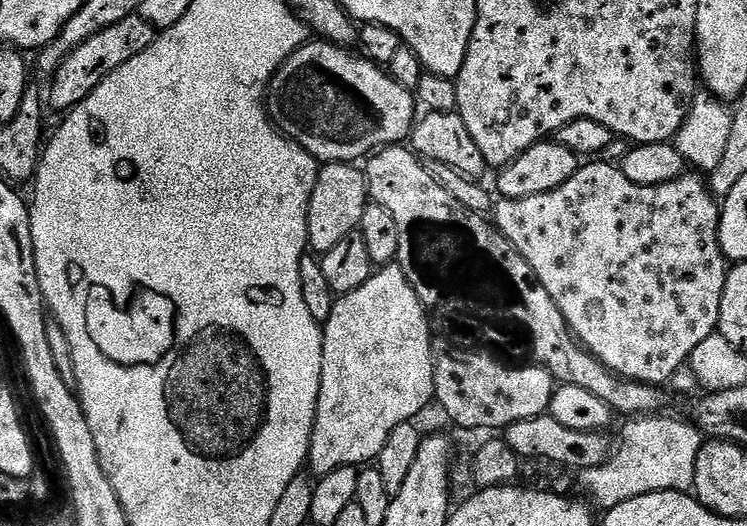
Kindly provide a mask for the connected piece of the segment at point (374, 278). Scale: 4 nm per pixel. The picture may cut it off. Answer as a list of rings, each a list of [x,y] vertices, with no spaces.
[[[393,262],[385,264],[379,270],[373,271],[372,276],[366,282],[362,282],[362,286],[358,286],[358,290],[353,292],[345,292],[333,303],[330,318],[322,325],[324,334],[324,345],[322,346],[322,382],[320,383],[320,393],[318,394],[318,406],[316,407],[316,417],[314,418],[314,426],[312,427],[312,437],[310,438],[310,450],[308,451],[307,467],[316,471],[317,477],[330,474],[339,468],[356,468],[357,466],[368,466],[373,463],[382,454],[382,446],[386,446],[386,438],[390,438],[390,430],[394,430],[394,426],[399,424],[407,424],[415,421],[416,415],[423,410],[429,403],[434,400],[433,386],[434,373],[436,372],[436,364],[432,360],[432,340],[434,341],[434,333],[428,323],[427,316],[424,315],[424,307],[418,298],[418,294],[414,294],[414,286],[410,286],[410,282],[406,282],[406,278],[402,274],[400,265]]]

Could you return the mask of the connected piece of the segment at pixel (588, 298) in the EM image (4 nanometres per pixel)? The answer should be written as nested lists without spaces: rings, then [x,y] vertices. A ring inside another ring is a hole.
[[[603,162],[585,163],[570,178],[570,182],[562,182],[558,190],[546,190],[546,194],[534,194],[530,198],[517,200],[497,199],[494,204],[494,223],[499,232],[506,237],[530,262],[530,270],[542,282],[546,294],[554,300],[554,306],[562,314],[568,330],[576,337],[579,343],[587,348],[588,352],[598,362],[609,368],[617,376],[625,380],[636,380],[640,384],[654,384],[664,386],[671,381],[680,368],[690,360],[695,347],[710,337],[718,329],[718,314],[722,306],[722,290],[726,286],[729,265],[720,249],[720,209],[717,197],[713,196],[711,187],[706,183],[705,177],[700,174],[683,174],[670,182],[662,182],[658,186],[638,186],[622,174],[622,170],[615,163]]]

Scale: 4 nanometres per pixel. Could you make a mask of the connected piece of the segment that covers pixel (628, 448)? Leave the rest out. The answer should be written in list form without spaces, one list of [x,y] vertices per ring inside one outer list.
[[[649,414],[629,419],[620,432],[620,449],[617,452],[615,449],[598,466],[579,473],[580,488],[597,509],[607,510],[646,494],[693,491],[694,466],[698,462],[702,433],[687,419],[664,415]]]

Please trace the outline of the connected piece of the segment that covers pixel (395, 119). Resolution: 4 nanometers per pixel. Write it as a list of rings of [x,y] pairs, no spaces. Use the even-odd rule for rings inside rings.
[[[323,38],[313,39],[302,45],[268,83],[266,111],[269,120],[289,140],[301,144],[318,162],[347,164],[363,161],[369,154],[389,144],[401,143],[411,133],[418,116],[418,105],[409,89],[402,87],[381,65],[353,52]]]

